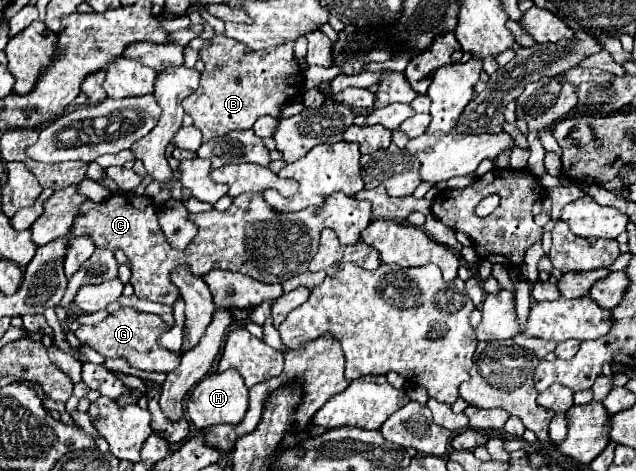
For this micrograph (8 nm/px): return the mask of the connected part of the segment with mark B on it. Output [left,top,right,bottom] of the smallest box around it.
[183,35,303,143]

